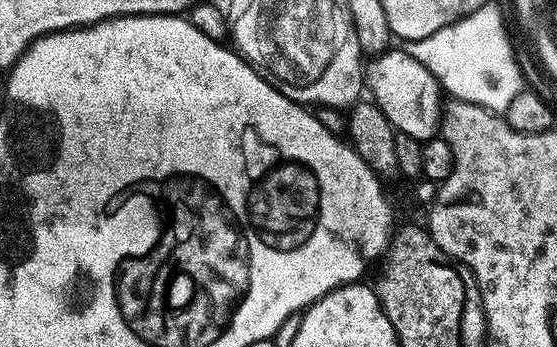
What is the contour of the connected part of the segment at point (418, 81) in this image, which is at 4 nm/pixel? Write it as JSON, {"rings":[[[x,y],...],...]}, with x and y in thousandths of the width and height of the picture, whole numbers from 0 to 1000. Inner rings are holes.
{"rings":[[[697,144],[671,164],[655,196],[655,242],[664,285],[698,340],[711,380],[734,386],[754,409],[783,401],[792,380],[792,349],[799,320],[799,277],[785,225],[763,202],[749,167],[722,144]]]}

